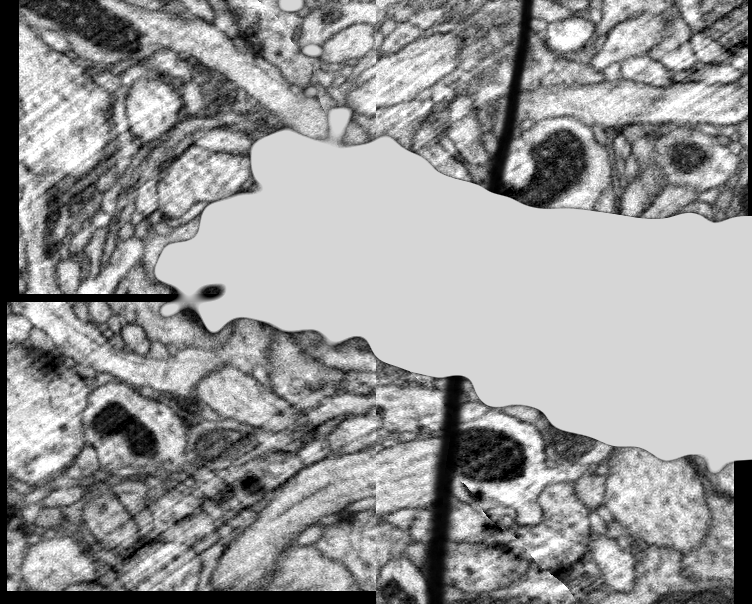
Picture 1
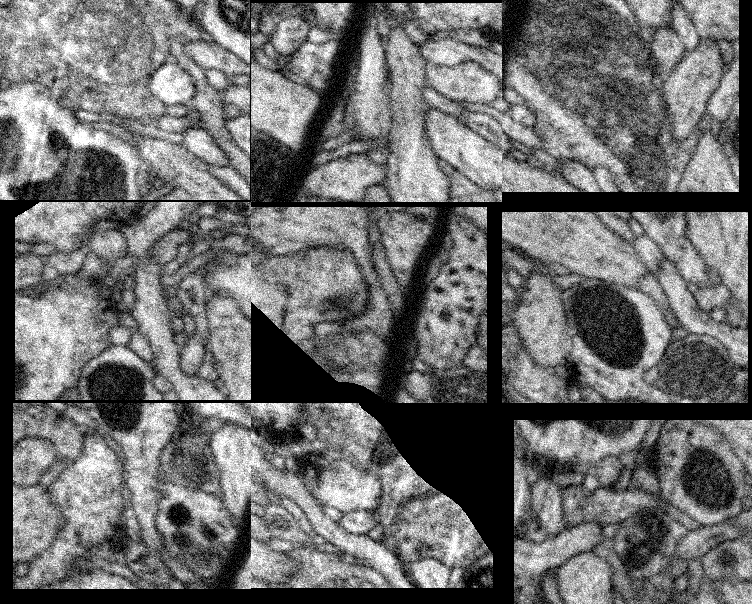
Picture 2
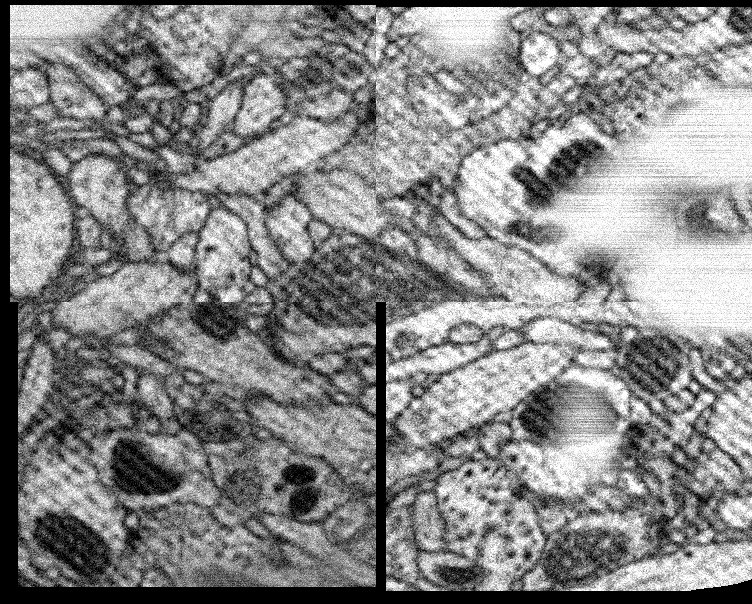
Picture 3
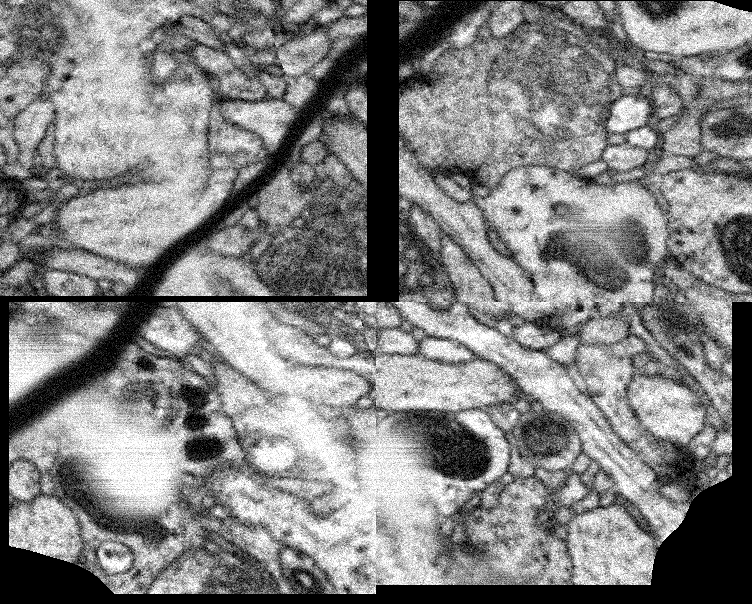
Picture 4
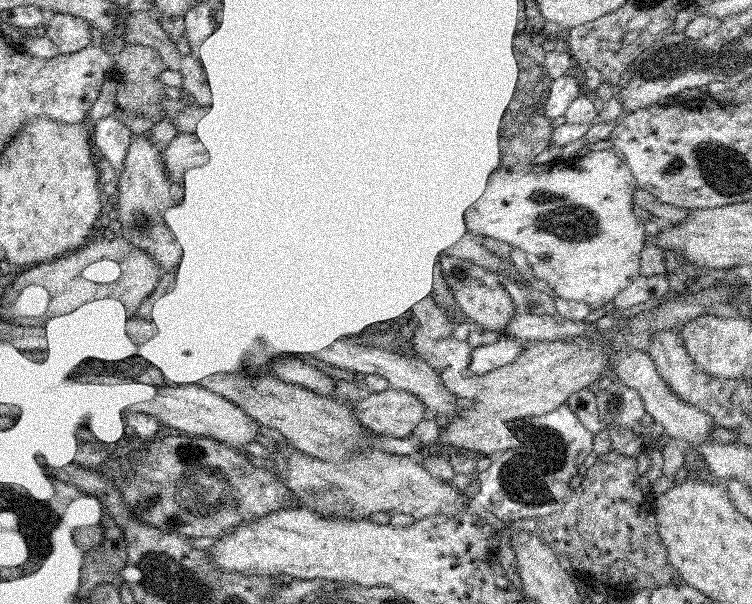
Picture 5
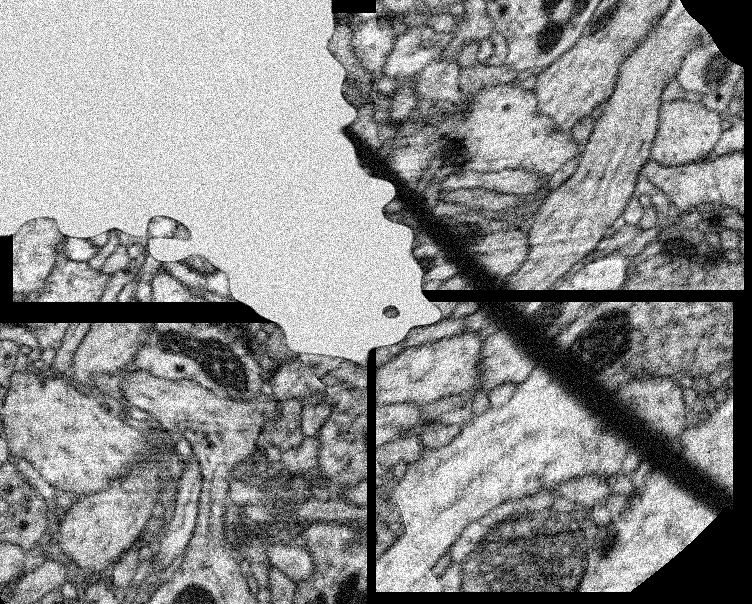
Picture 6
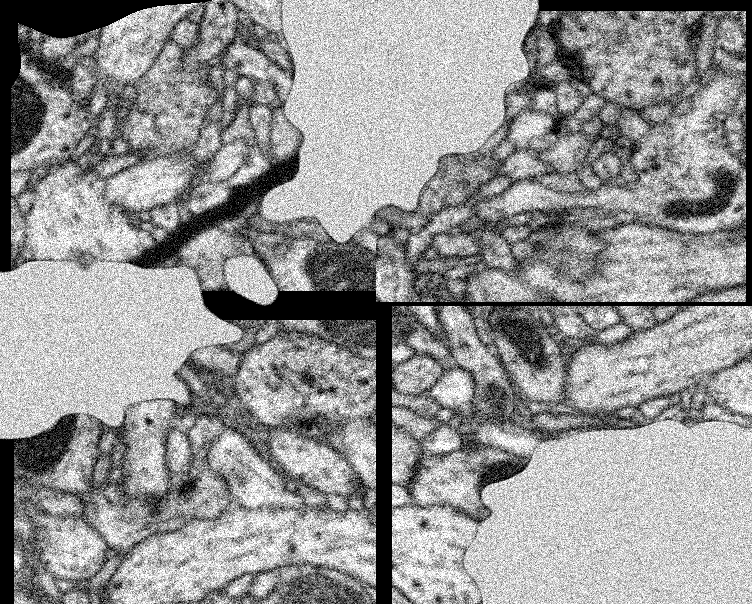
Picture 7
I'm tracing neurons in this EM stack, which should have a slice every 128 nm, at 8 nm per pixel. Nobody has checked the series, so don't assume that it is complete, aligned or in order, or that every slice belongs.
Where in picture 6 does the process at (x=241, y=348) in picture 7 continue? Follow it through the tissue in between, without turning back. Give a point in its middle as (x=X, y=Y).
(x=284, y=433)

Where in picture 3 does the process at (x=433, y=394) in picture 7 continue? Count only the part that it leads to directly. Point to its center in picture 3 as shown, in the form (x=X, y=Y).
(x=548, y=330)

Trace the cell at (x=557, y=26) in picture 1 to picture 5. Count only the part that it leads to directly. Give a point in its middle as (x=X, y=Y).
(x=564, y=91)

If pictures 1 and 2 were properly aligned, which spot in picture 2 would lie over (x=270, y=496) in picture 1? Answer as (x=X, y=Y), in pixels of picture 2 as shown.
(x=178, y=536)

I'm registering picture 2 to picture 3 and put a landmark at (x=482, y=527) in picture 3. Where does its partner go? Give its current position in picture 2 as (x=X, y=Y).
(x=441, y=310)

